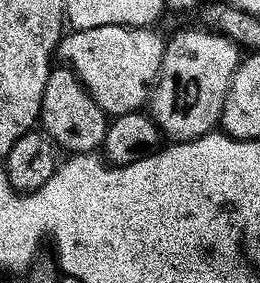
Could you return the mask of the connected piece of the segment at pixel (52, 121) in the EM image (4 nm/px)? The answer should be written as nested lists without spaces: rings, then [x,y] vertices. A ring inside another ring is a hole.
[[[57,66],[49,74],[49,81],[41,103],[39,124],[45,135],[53,141],[58,149],[66,148],[66,153],[69,154],[93,154],[105,143],[105,131],[109,120],[106,112],[97,105],[95,98],[91,98],[91,94],[81,84],[81,79],[73,73],[73,69],[68,66]]]

